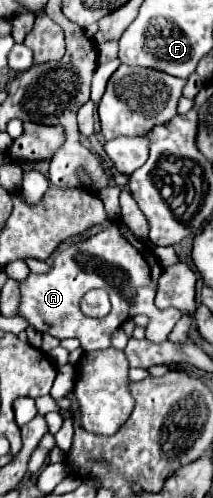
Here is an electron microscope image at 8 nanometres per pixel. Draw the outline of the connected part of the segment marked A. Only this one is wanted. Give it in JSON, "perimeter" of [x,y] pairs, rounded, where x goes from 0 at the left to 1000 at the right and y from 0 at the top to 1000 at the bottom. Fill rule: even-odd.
{"perimeter":[[[535,442],[498,462],[460,466],[451,474],[263,502],[244,522],[244,542],[225,550],[141,550],[131,562],[94,570],[94,635],[113,635],[178,667],[225,667],[272,683],[366,679],[394,707],[516,699],[526,667],[638,631],[685,631],[704,639],[685,655],[685,679],[723,691],[751,691],[779,683],[779,675],[808,667],[817,651],[854,635],[822,618],[751,627],[723,614],[732,566],[761,550],[761,534],[742,530],[742,518],[723,510],[704,514],[685,494],[638,482],[638,474],[573,446]],[[488,574],[526,606],[516,631],[451,643],[394,635],[366,614],[376,598],[413,582]]]}

